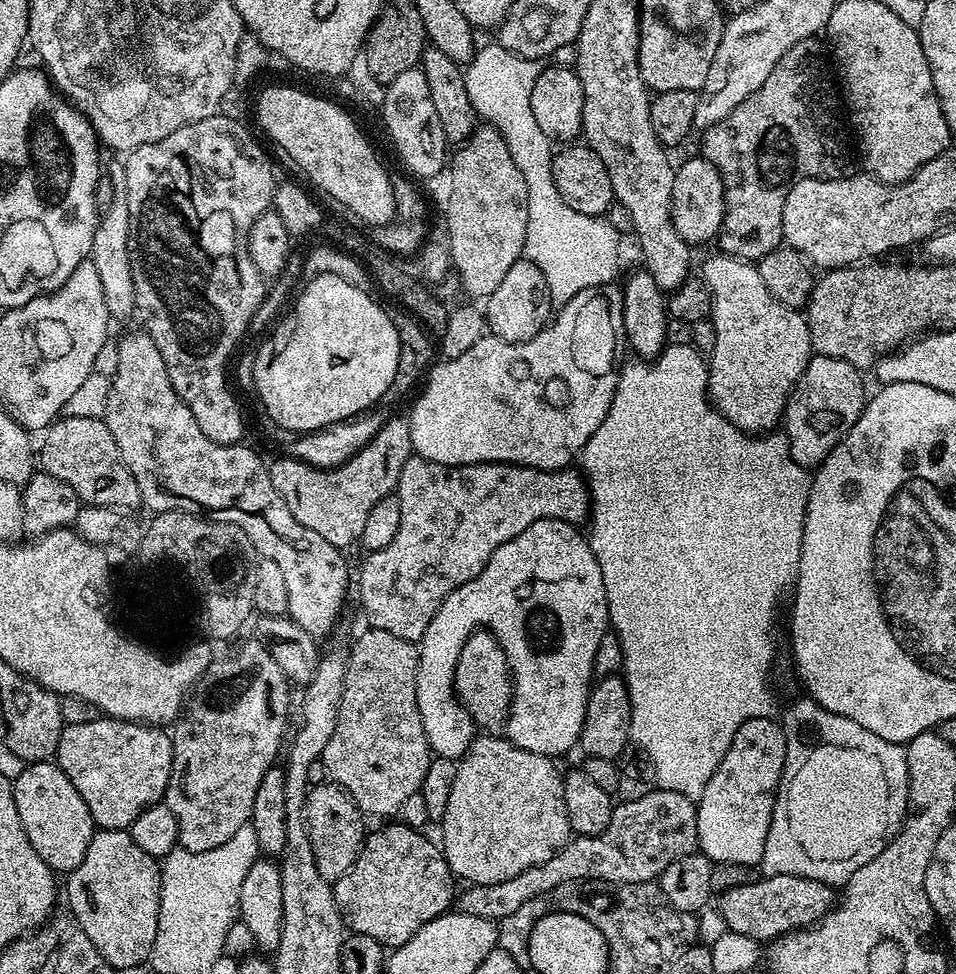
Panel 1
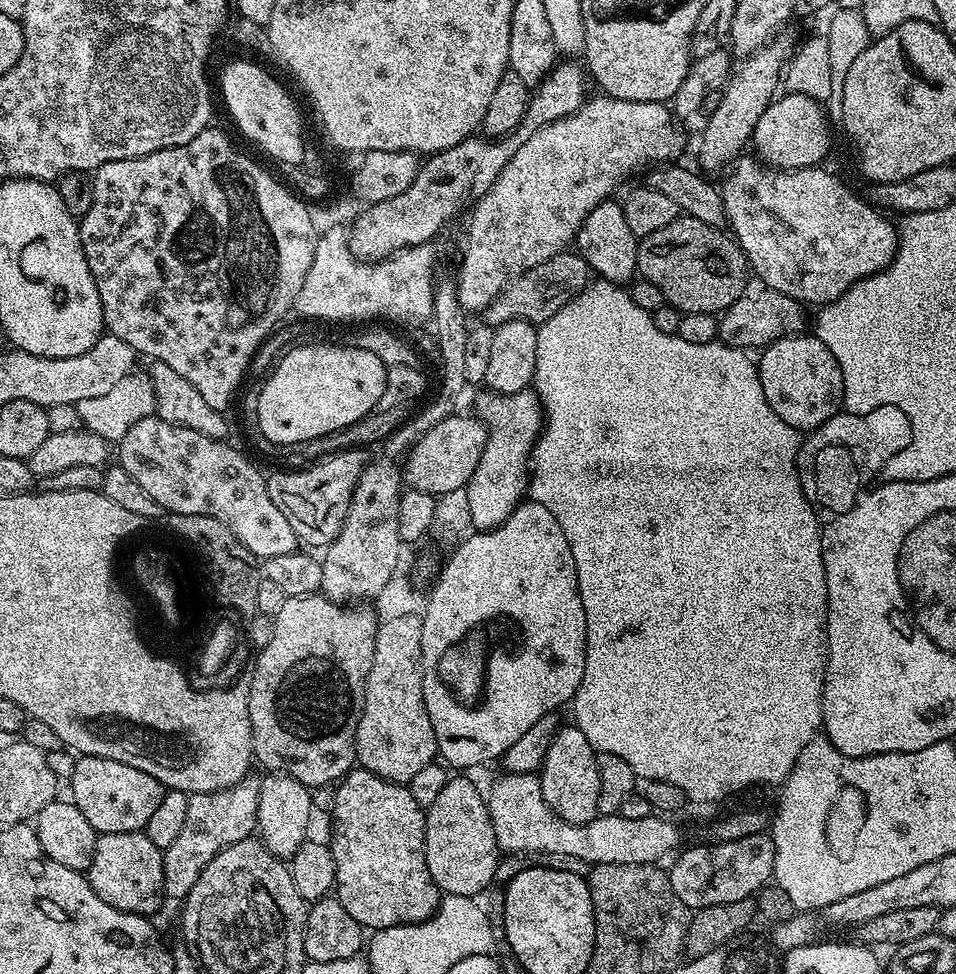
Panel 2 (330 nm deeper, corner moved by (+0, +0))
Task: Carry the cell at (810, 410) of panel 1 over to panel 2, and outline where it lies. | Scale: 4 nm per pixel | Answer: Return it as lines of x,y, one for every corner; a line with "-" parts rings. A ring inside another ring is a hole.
815,334
783,336
763,349
758,371
766,402
791,428
815,430
827,424
844,406
842,370
830,350

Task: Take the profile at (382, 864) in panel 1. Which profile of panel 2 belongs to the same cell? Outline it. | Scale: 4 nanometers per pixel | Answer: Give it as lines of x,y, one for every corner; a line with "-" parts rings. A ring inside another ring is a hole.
353,767
347,776
335,785
337,798
330,813
332,840
330,847
336,863
334,896
346,906
350,918
365,930
393,928
399,924
420,924
429,920
440,906
442,893
426,866
424,853
425,809
410,794
410,790
393,780
383,780
365,768

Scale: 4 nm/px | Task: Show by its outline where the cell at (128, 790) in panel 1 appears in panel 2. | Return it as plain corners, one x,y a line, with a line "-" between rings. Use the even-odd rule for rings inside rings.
81,755
74,766
74,774
70,781
72,787
71,803
86,814
86,822
90,822
97,834
105,832
139,832
150,822
158,802
162,802
166,791
158,778
150,778
150,774
142,774
142,770
134,770
134,766
126,766
126,762
114,762
101,756

